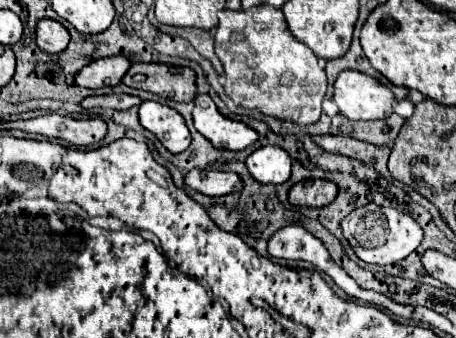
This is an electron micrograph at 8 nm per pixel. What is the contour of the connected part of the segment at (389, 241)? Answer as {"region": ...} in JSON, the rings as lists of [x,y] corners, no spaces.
{"region":[[[374,203],[358,207],[348,217],[344,217],[342,231],[344,231],[344,237],[350,241],[352,249],[356,251],[356,255],[364,263],[376,263],[376,265],[402,261],[412,251],[416,251],[416,247],[422,243],[422,237],[424,237],[422,227],[410,215],[392,207],[378,207]]]}

